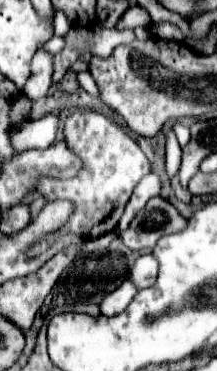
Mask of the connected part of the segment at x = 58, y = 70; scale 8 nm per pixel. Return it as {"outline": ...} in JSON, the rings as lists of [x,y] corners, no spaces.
{"outline":[[[98,25],[72,27],[66,33],[66,47],[54,59],[52,85],[58,85],[62,81],[66,71],[72,67],[72,63],[84,51],[90,51],[92,55],[108,57],[118,45],[130,43],[132,39],[134,39],[134,33],[130,29],[118,31],[118,29],[104,29],[104,27],[98,27]]]}

